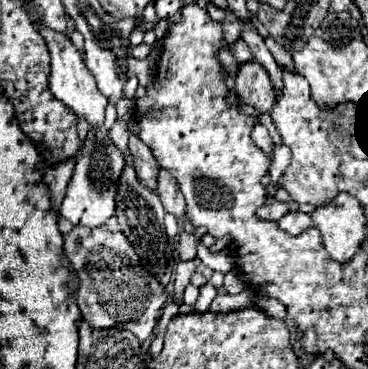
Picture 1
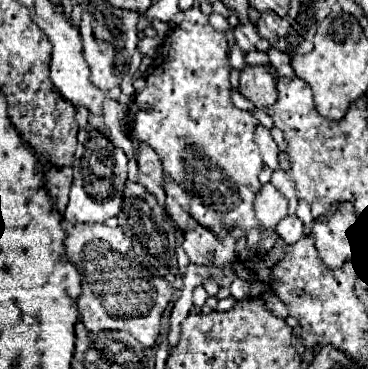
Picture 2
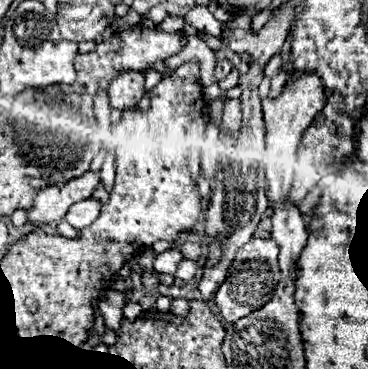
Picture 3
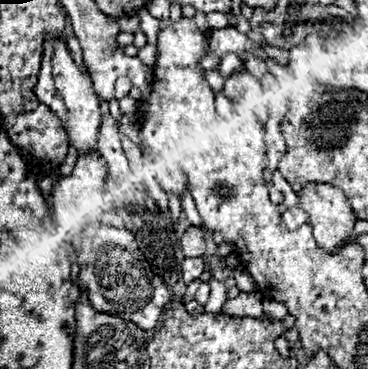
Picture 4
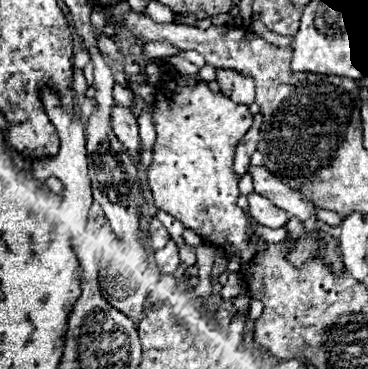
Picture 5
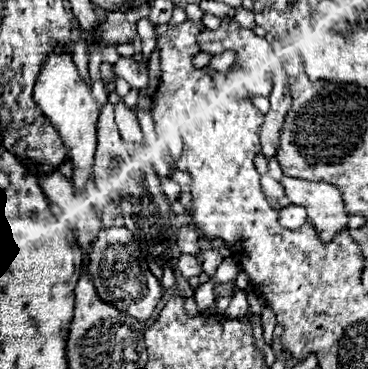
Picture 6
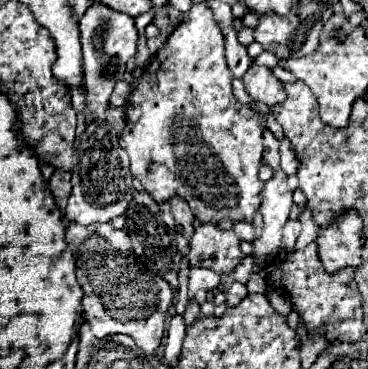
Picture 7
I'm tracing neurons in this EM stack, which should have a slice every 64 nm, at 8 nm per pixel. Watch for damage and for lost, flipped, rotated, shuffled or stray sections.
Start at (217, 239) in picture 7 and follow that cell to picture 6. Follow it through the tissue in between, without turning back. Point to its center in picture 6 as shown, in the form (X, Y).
(189, 241)

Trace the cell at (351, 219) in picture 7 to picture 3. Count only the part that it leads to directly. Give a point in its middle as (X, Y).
(50, 205)

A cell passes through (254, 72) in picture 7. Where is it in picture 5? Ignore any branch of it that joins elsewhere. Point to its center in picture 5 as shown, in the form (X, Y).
(241, 88)

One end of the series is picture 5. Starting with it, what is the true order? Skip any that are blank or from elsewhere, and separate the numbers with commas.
5, 3, 6, 4, 1, 2, 7

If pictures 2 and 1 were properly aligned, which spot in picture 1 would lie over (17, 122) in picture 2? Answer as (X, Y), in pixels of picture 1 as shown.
(22, 118)

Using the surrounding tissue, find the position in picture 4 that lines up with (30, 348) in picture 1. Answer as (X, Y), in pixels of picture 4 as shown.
(25, 336)

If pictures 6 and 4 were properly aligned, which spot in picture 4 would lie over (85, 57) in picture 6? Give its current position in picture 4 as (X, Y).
(84, 58)

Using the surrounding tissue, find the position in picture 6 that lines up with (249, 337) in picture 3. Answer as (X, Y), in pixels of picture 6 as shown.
(118, 332)

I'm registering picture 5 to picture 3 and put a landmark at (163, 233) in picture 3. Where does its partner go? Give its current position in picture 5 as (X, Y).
(191, 227)

